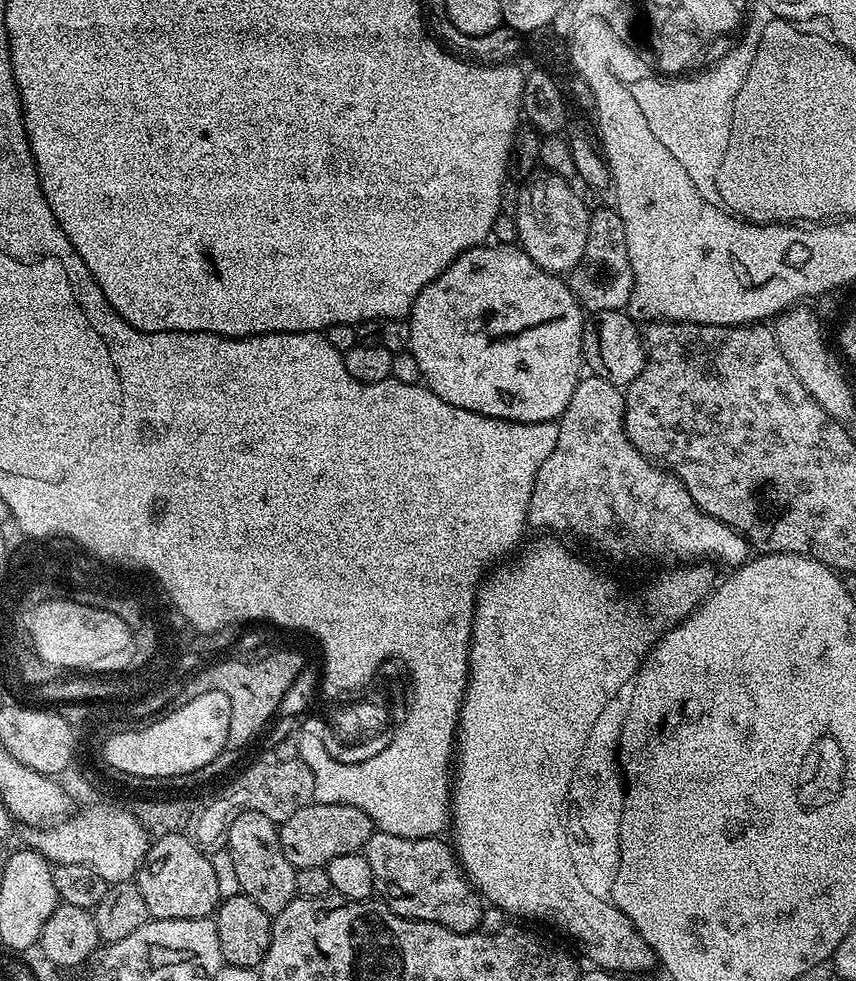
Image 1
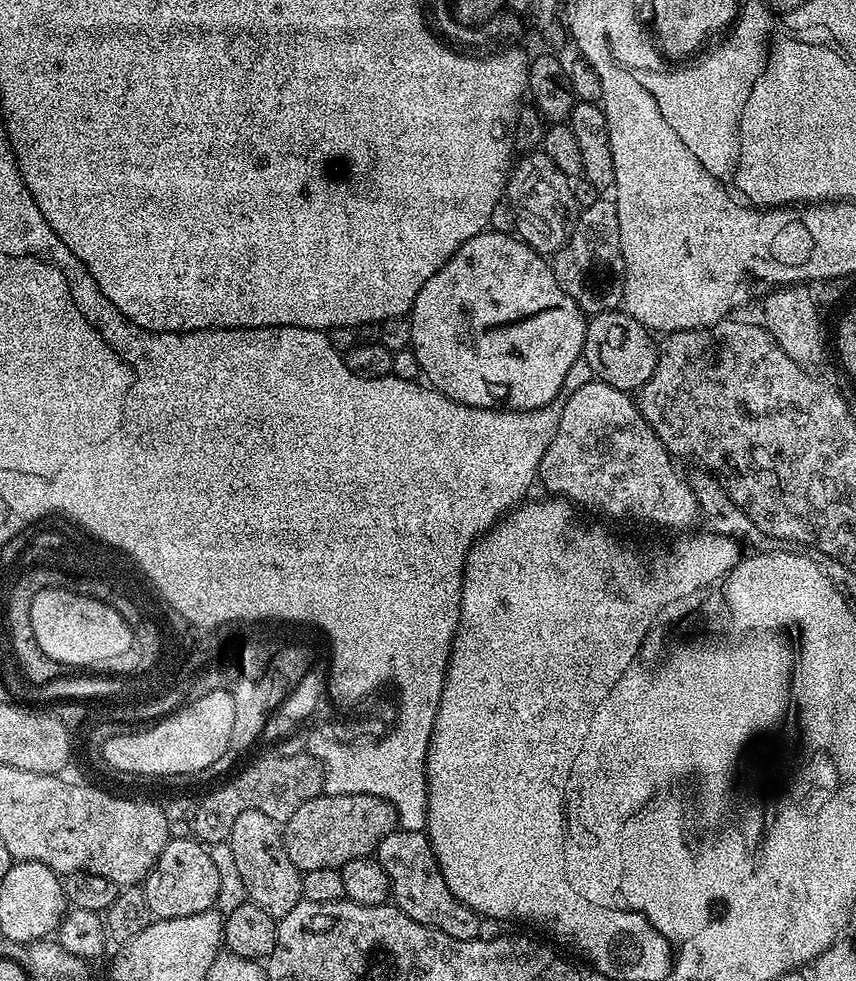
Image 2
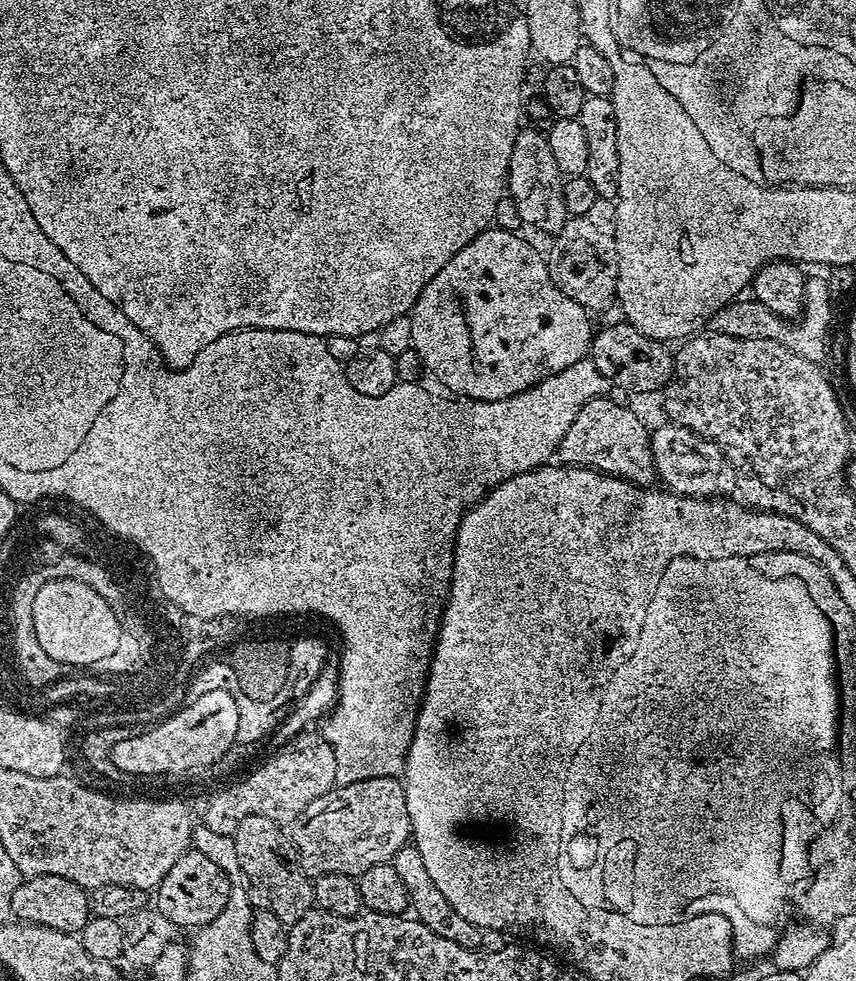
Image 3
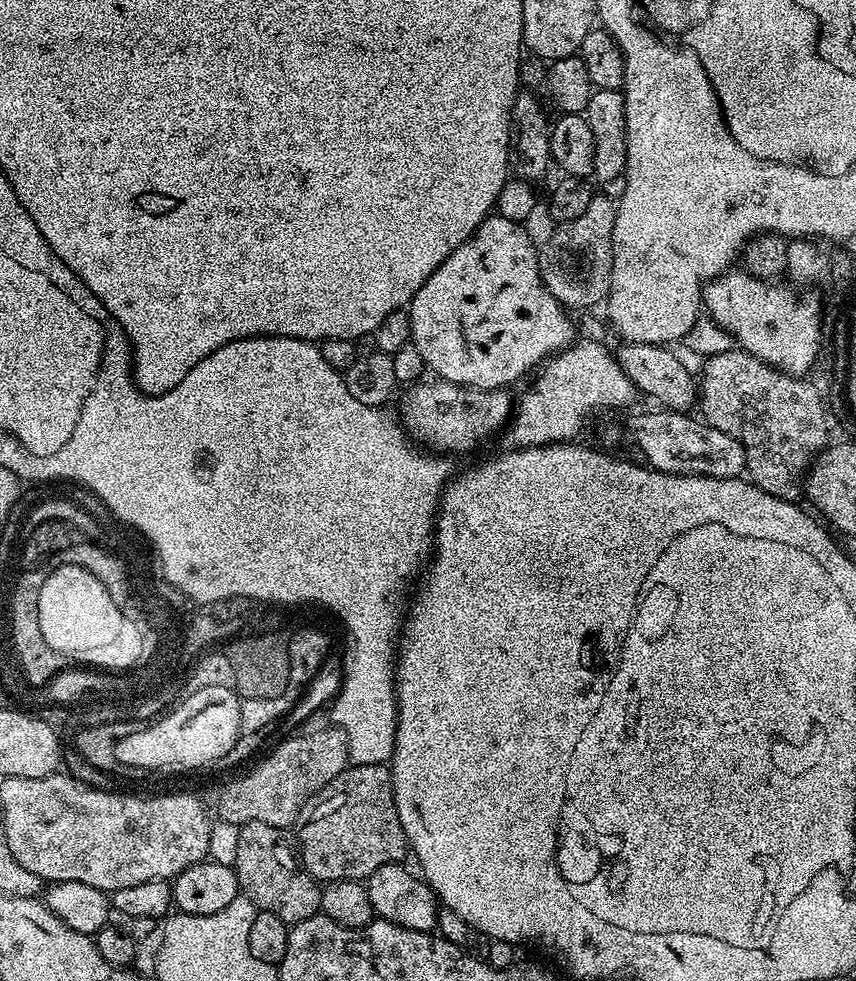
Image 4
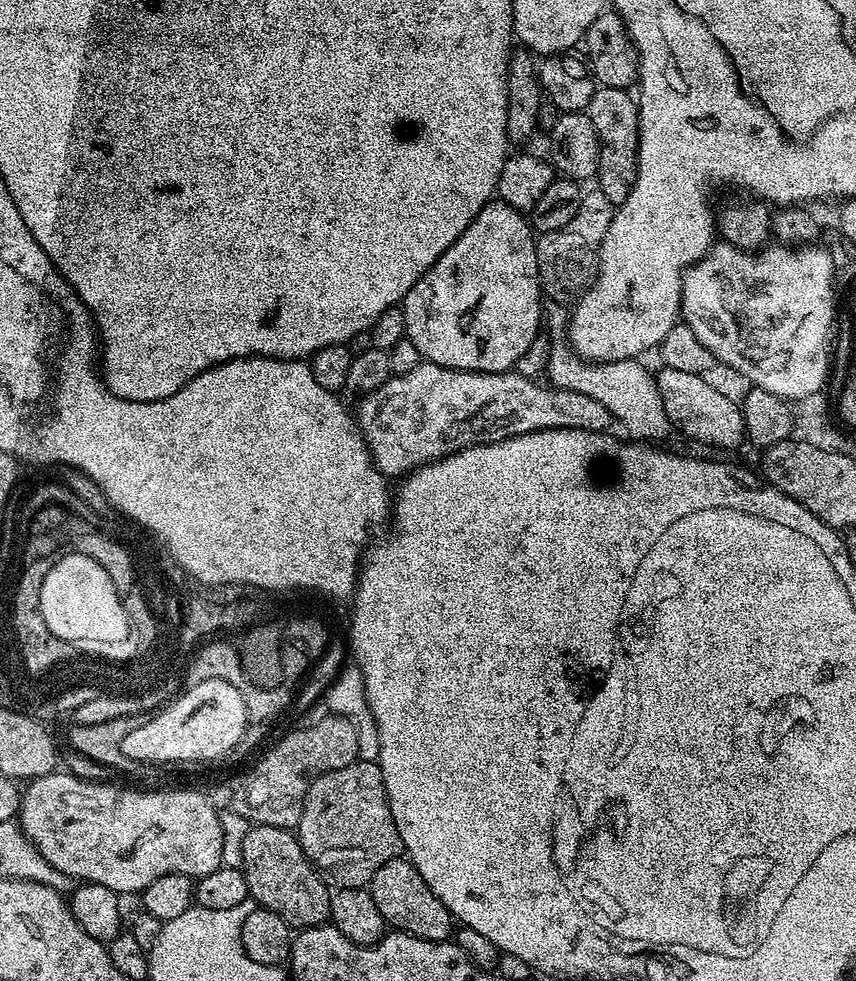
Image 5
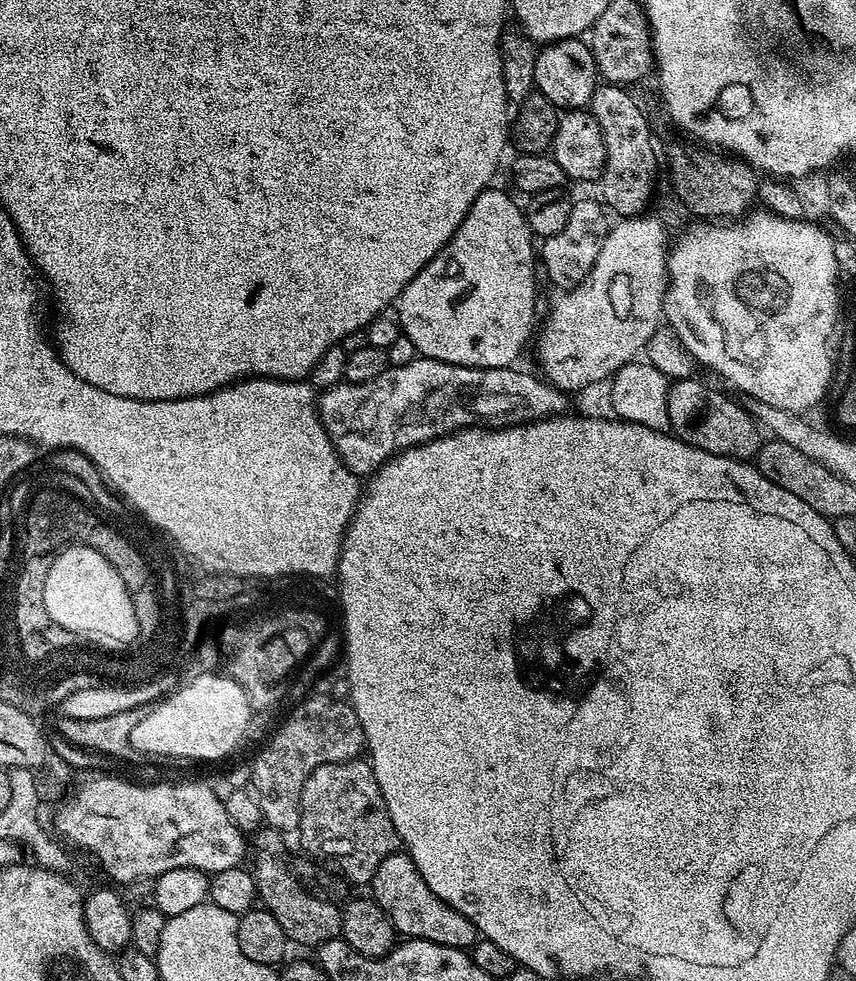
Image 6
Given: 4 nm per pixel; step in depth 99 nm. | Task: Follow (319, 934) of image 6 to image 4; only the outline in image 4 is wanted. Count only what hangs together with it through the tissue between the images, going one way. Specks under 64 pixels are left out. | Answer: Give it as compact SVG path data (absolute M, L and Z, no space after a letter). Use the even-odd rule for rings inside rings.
M250 822L239 825L238 850L234 867L236 875L240 877L240 887L256 904L261 912L278 914L282 922L289 926L302 922L306 918L320 912L321 885L307 872L301 864L297 845L288 841L289 833L282 828L266 826L266 822Z

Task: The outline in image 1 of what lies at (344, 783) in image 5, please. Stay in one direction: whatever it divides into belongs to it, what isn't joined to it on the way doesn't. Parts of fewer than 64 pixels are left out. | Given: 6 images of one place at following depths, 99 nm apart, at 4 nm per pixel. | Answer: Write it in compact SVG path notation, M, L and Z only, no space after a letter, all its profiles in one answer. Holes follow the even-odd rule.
M313 802L302 806L302 810L297 810L294 814L290 814L290 818L286 818L286 822L279 825L278 831L282 854L286 854L286 858L295 868L305 868L306 866L323 868L334 858L341 856L341 854L354 854L361 851L364 843L372 837L374 825L372 819L360 808L355 808L349 804L317 804Z

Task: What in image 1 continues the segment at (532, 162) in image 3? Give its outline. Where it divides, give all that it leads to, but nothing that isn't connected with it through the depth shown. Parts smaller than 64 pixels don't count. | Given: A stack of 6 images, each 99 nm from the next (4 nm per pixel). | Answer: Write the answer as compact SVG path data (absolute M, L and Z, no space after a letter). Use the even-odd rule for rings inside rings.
M545 171L539 175L530 177L516 196L514 215L520 235L518 244L542 270L549 274L567 274L578 266L586 250L590 213L583 205L580 192L572 189L565 177Z

